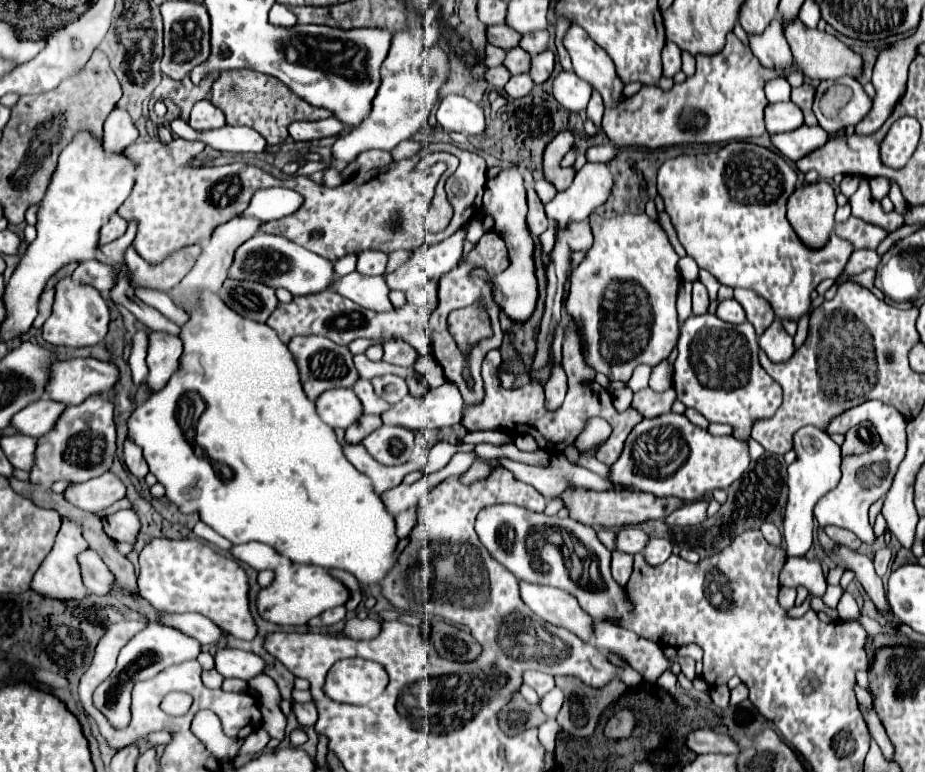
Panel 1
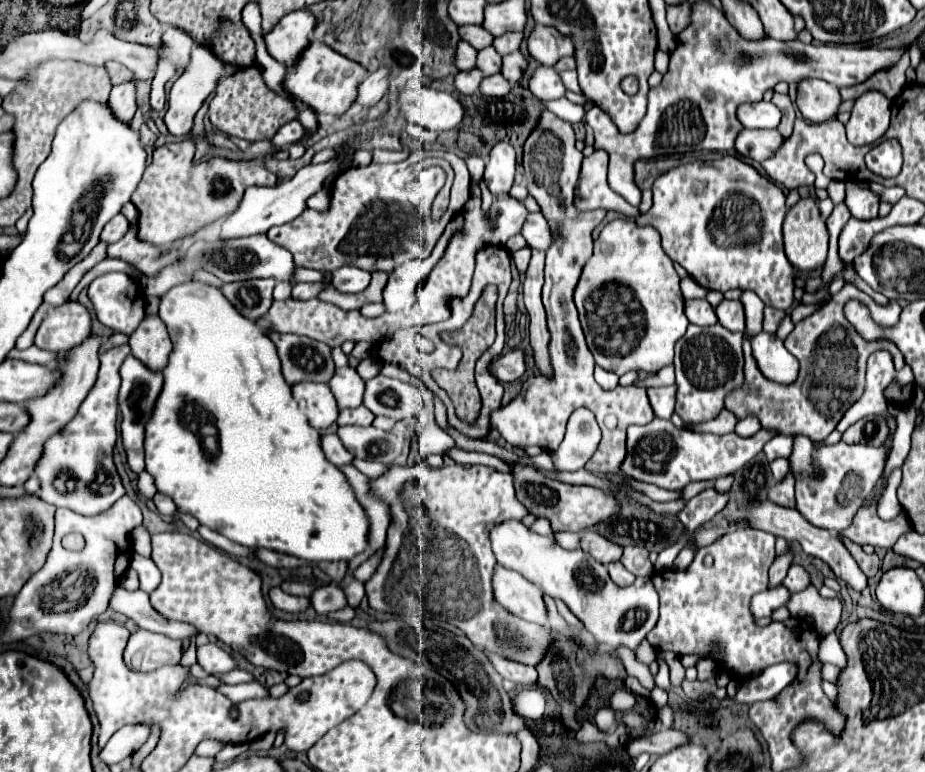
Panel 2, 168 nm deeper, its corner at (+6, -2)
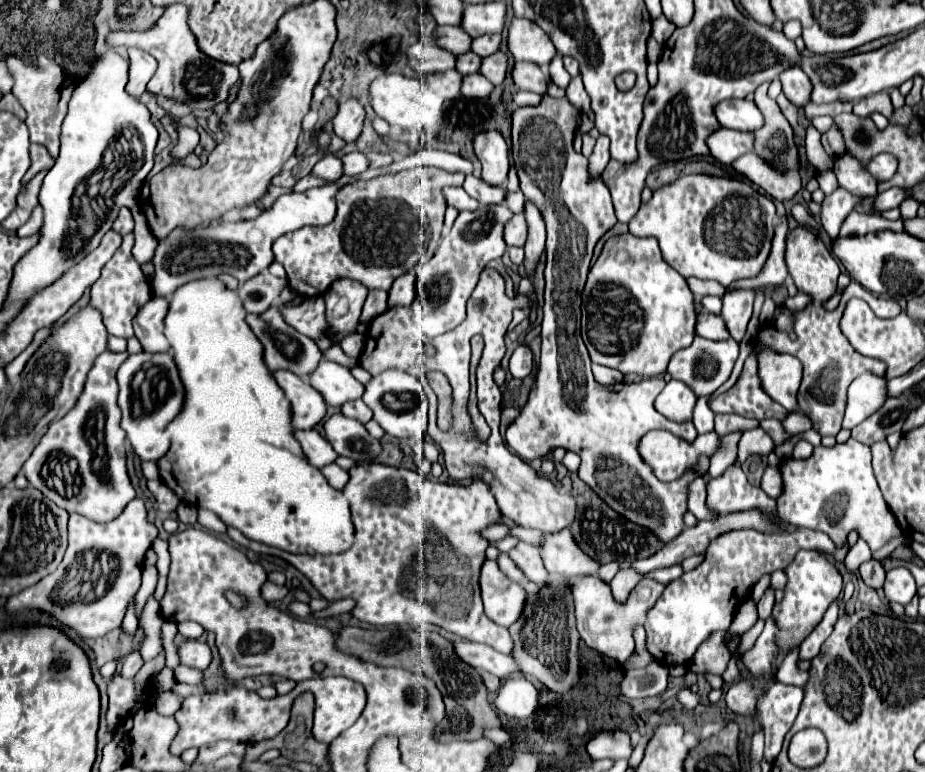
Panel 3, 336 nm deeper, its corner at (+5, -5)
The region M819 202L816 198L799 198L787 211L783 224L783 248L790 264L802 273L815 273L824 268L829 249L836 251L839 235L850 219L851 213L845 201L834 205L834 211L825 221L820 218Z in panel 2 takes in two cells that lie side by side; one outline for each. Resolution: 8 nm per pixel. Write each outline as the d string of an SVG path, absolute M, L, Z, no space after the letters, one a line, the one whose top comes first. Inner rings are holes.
M799 198L787 211L783 224L783 248L790 264L802 273L815 273L824 268L829 250L829 234L825 221L820 218L819 202L816 198Z
M845 201L834 205L834 211L825 220L825 225L829 234L829 249L836 251L836 245L839 245L839 235L843 231L851 216Z

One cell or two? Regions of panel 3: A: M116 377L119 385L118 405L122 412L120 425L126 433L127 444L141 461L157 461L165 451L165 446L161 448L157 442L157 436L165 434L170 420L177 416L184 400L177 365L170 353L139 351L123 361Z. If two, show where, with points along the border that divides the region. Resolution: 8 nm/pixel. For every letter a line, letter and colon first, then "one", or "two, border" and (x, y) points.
A: one

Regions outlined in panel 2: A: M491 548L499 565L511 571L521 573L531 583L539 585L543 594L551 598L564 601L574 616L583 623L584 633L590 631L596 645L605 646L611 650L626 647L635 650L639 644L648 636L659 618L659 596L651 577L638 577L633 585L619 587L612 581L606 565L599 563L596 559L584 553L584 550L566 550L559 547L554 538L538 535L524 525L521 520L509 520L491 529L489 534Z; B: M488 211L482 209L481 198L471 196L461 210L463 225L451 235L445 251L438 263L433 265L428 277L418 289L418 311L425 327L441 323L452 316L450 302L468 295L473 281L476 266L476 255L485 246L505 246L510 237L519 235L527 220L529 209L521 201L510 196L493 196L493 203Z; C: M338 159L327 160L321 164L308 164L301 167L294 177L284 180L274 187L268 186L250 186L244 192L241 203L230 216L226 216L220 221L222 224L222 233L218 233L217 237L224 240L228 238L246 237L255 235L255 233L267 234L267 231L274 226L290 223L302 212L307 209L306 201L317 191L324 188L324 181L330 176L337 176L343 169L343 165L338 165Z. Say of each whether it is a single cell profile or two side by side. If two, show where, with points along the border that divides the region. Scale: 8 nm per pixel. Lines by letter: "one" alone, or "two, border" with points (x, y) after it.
A: one
B: one
C: one

